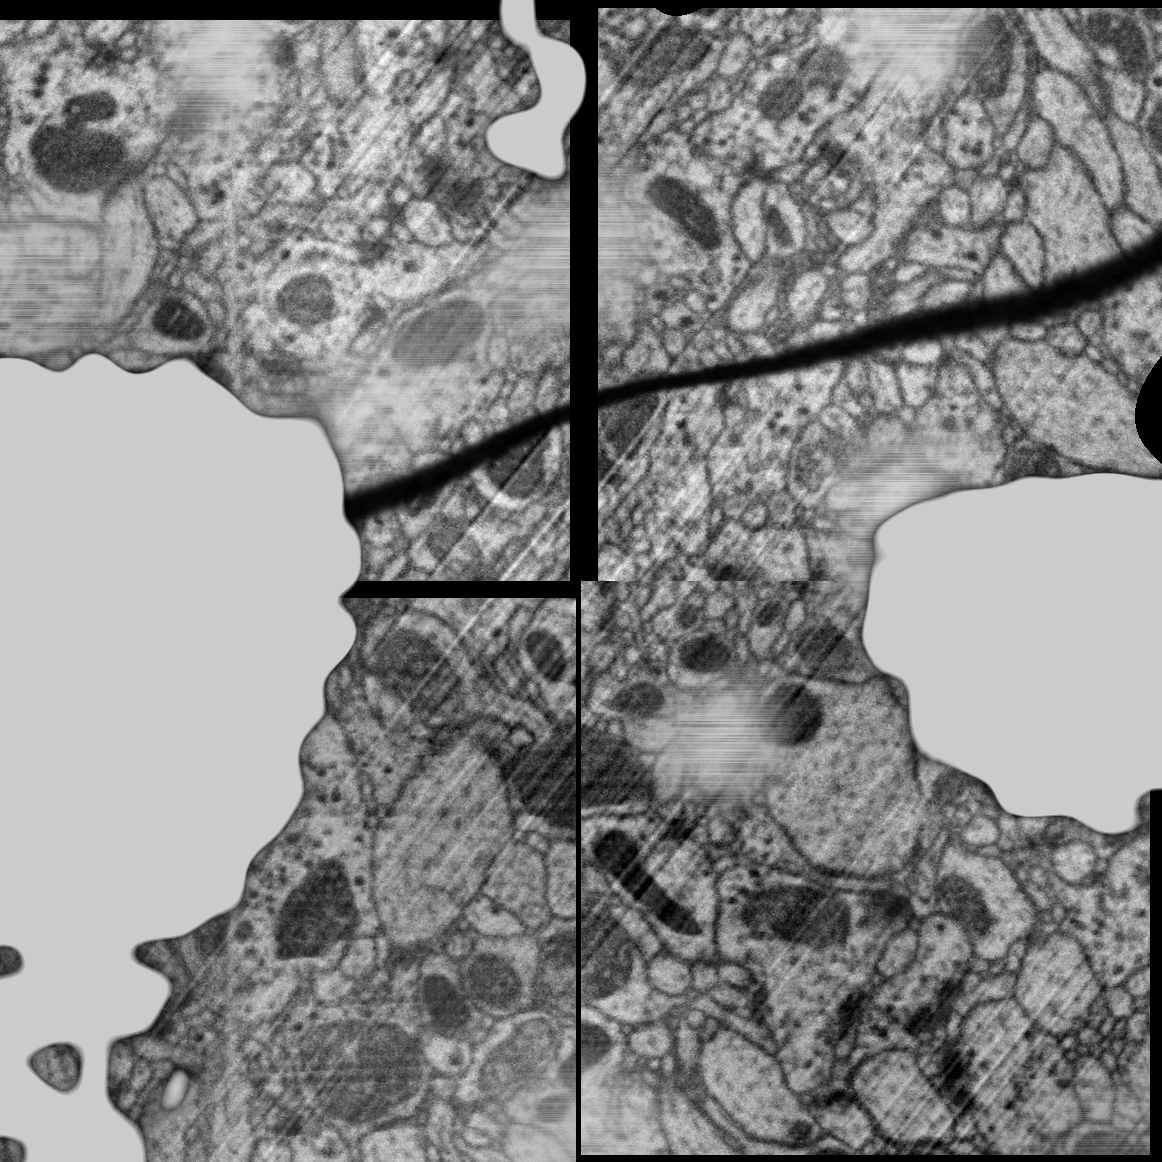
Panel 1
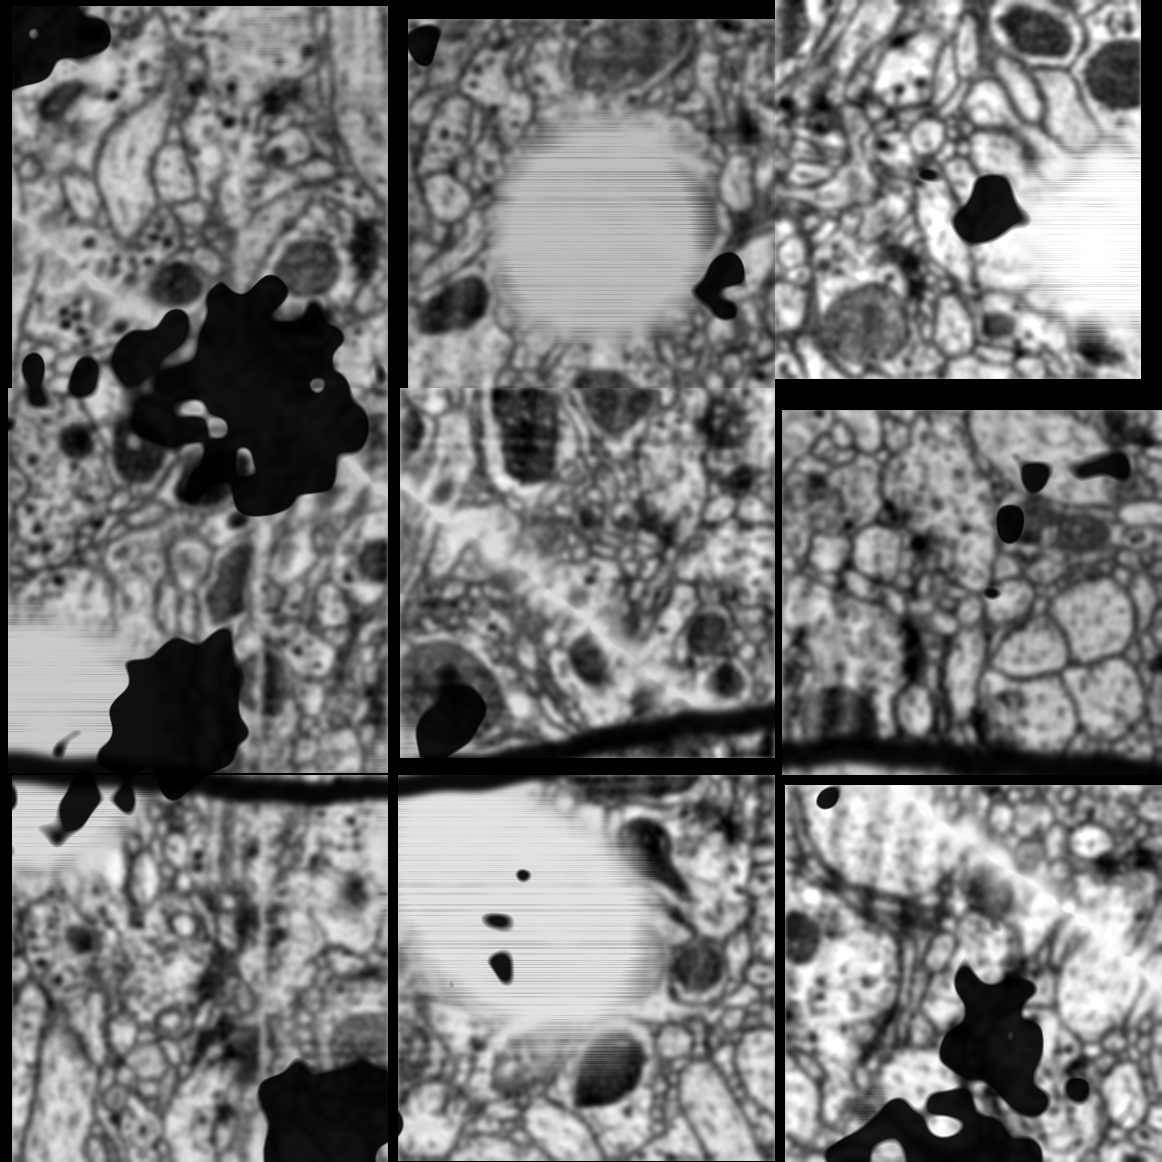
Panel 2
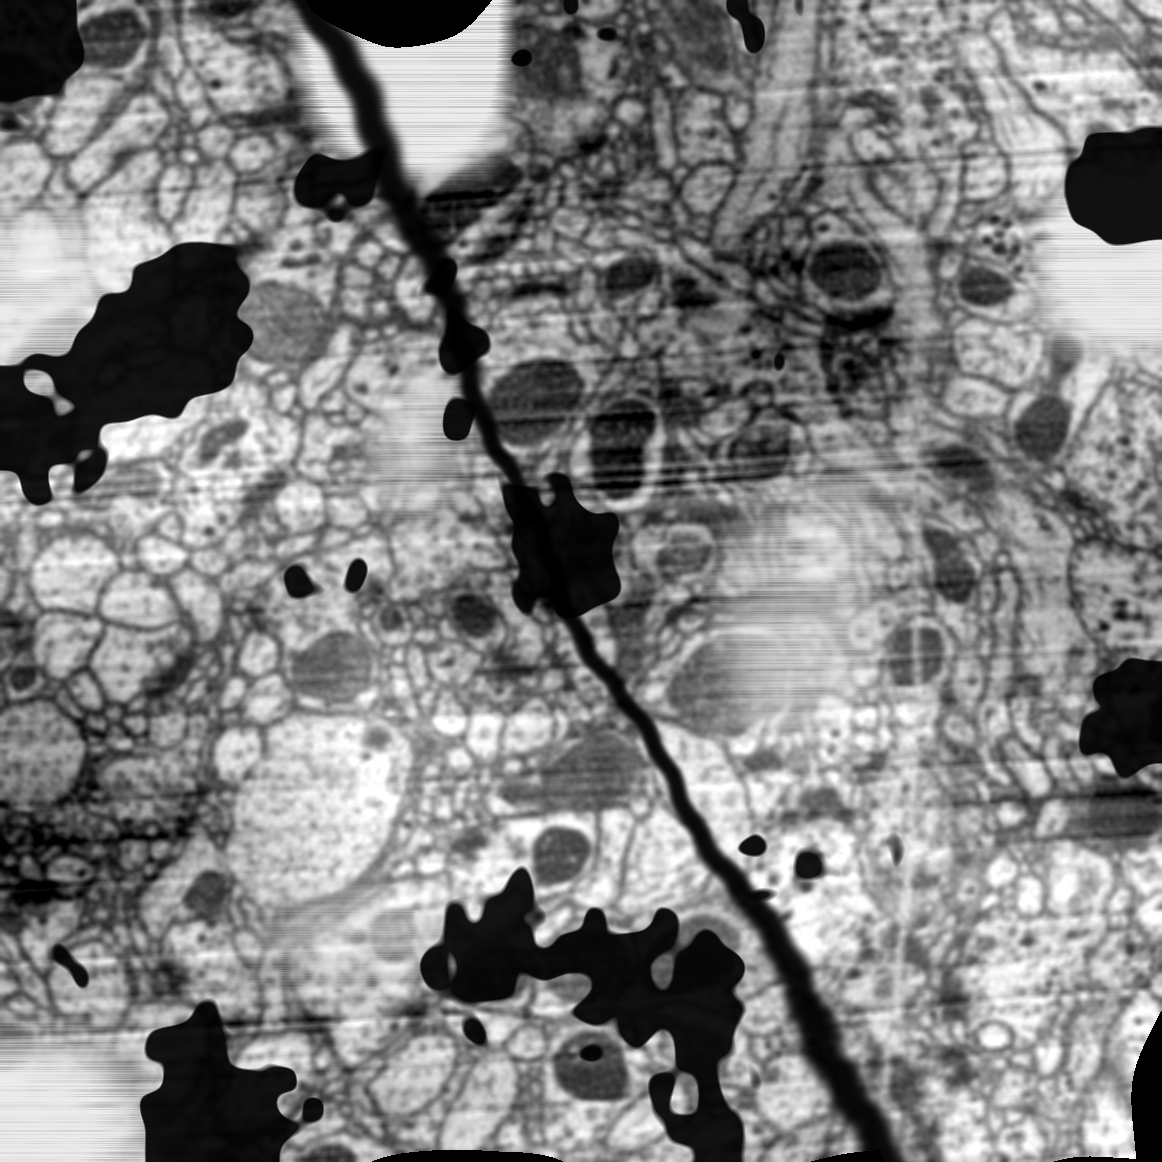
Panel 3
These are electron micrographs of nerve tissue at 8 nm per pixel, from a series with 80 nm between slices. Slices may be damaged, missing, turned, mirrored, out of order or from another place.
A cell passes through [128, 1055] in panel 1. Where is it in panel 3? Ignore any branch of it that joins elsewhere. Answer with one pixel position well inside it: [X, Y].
[1014, 1084]

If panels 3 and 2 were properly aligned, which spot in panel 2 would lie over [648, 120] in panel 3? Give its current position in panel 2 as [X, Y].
[501, 124]

